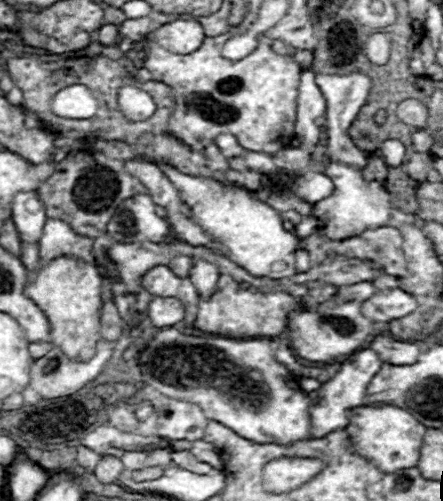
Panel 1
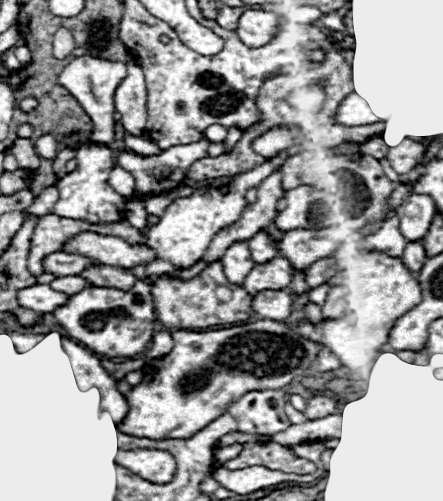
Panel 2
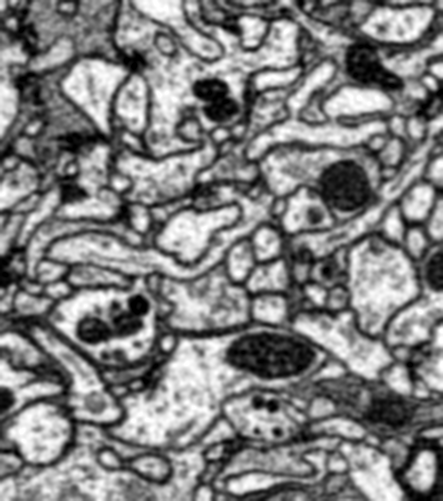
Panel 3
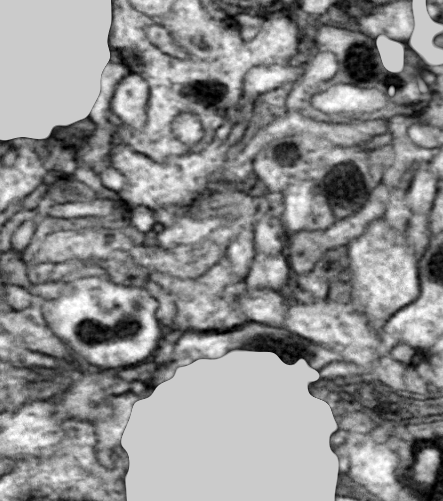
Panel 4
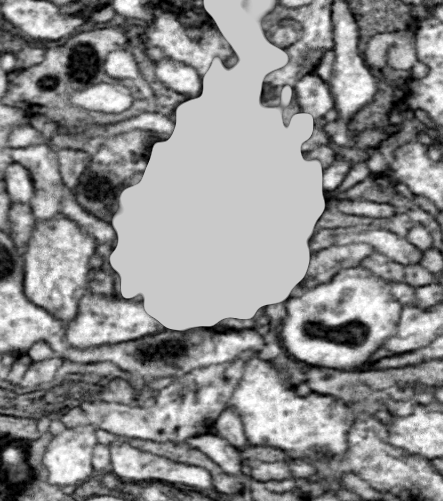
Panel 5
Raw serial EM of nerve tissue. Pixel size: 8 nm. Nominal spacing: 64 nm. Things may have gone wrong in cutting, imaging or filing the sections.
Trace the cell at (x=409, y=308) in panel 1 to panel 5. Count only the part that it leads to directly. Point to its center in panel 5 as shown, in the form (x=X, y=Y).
(x=432, y=294)

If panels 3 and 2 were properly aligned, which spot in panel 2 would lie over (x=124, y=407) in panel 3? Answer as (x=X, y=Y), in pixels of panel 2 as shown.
(x=123, y=401)

